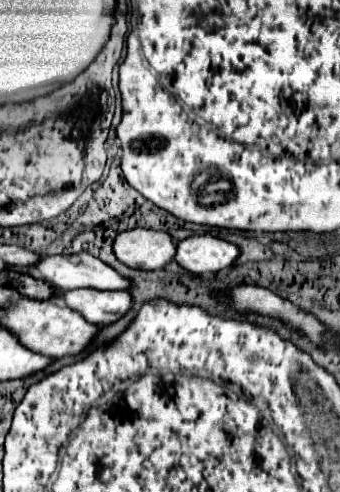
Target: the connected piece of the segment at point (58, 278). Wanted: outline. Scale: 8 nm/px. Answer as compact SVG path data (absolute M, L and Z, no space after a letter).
M89 253L73 255L45 255L35 265L31 273L41 277L45 283L57 289L127 289L129 281L123 279L115 269L105 265L101 259Z

